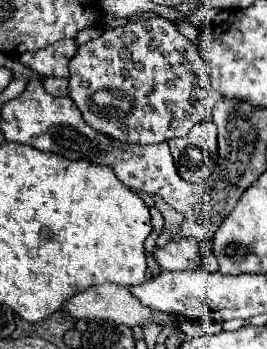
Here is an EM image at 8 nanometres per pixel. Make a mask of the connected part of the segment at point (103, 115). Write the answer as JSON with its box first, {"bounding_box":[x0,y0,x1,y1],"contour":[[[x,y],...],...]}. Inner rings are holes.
{"bounding_box":[70,16,218,144],"contour":[[[160,16],[104,30],[100,38],[82,44],[78,54],[70,60],[70,98],[94,130],[112,136],[114,140],[132,144],[158,144],[172,138],[182,138],[194,124],[210,118],[218,98],[214,92],[210,92],[206,60],[202,60],[196,50],[196,44],[184,38],[174,22]]]}

